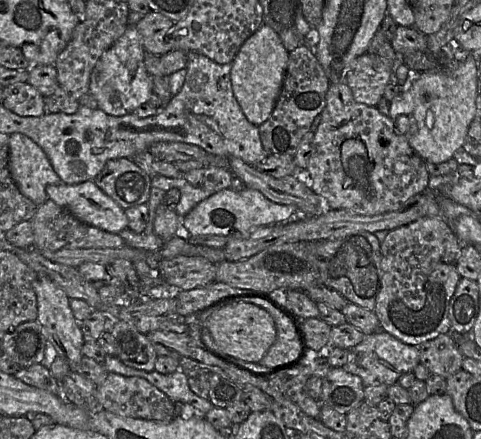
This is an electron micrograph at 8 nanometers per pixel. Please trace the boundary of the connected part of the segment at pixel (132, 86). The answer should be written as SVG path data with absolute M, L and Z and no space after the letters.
M128 24L123 35L102 54L91 72L89 92L95 97L99 109L108 115L124 116L149 102L152 76L145 68L144 54L145 49L136 26Z

